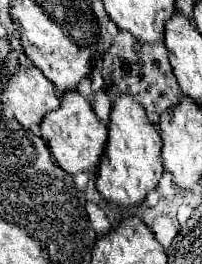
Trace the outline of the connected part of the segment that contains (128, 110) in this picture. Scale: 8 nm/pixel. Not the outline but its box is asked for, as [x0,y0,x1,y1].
[97,95,161,207]

